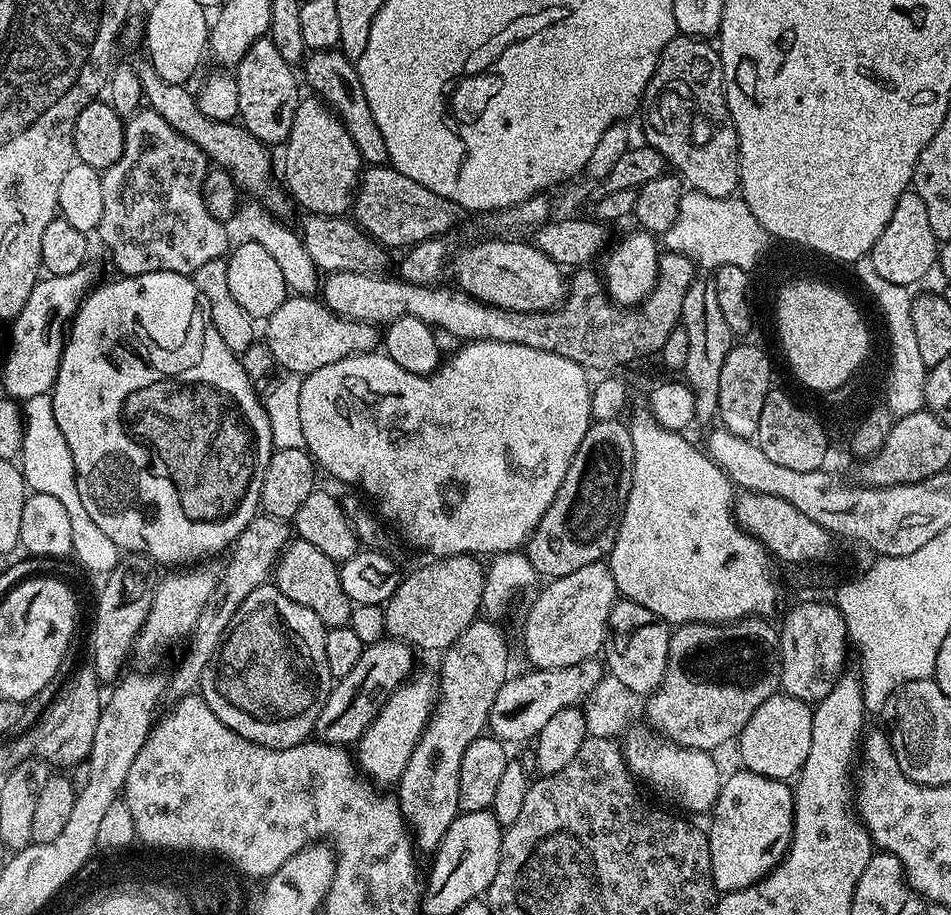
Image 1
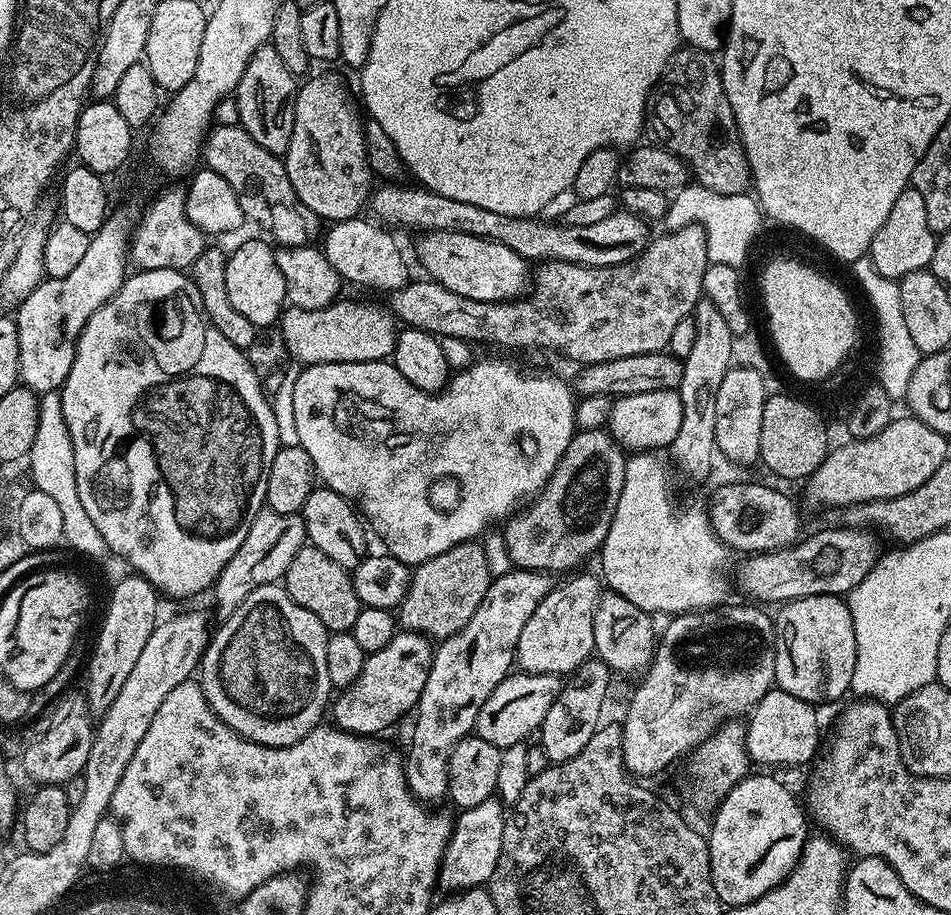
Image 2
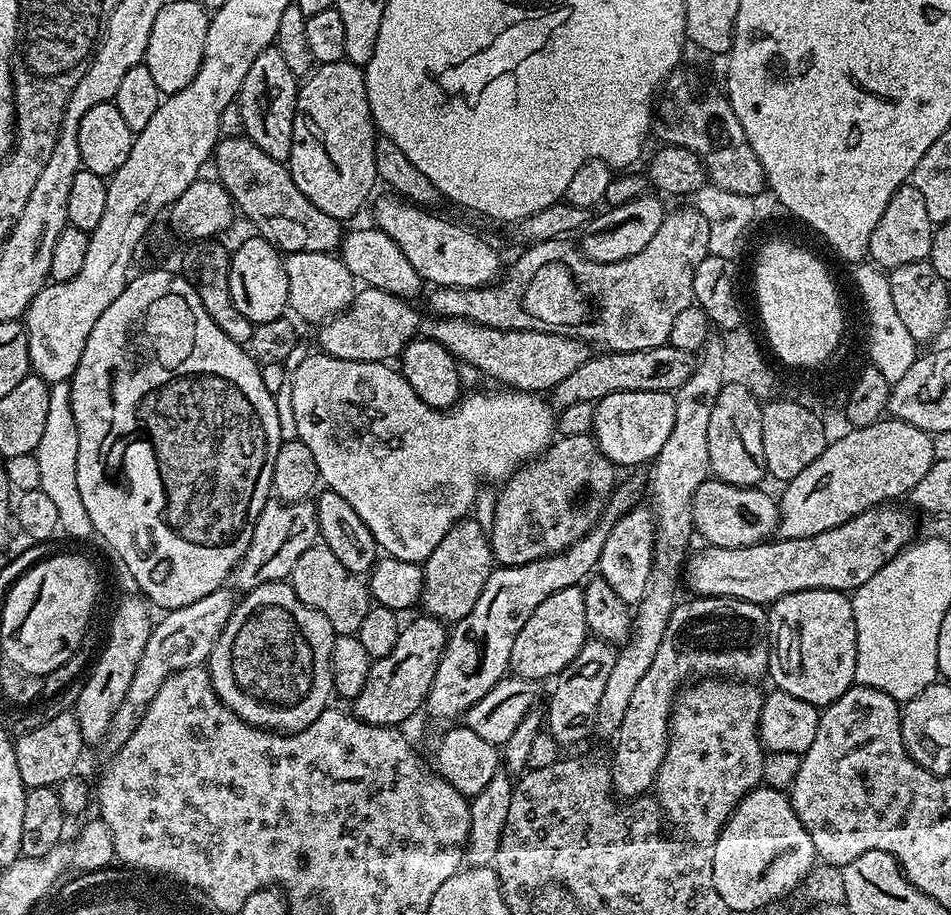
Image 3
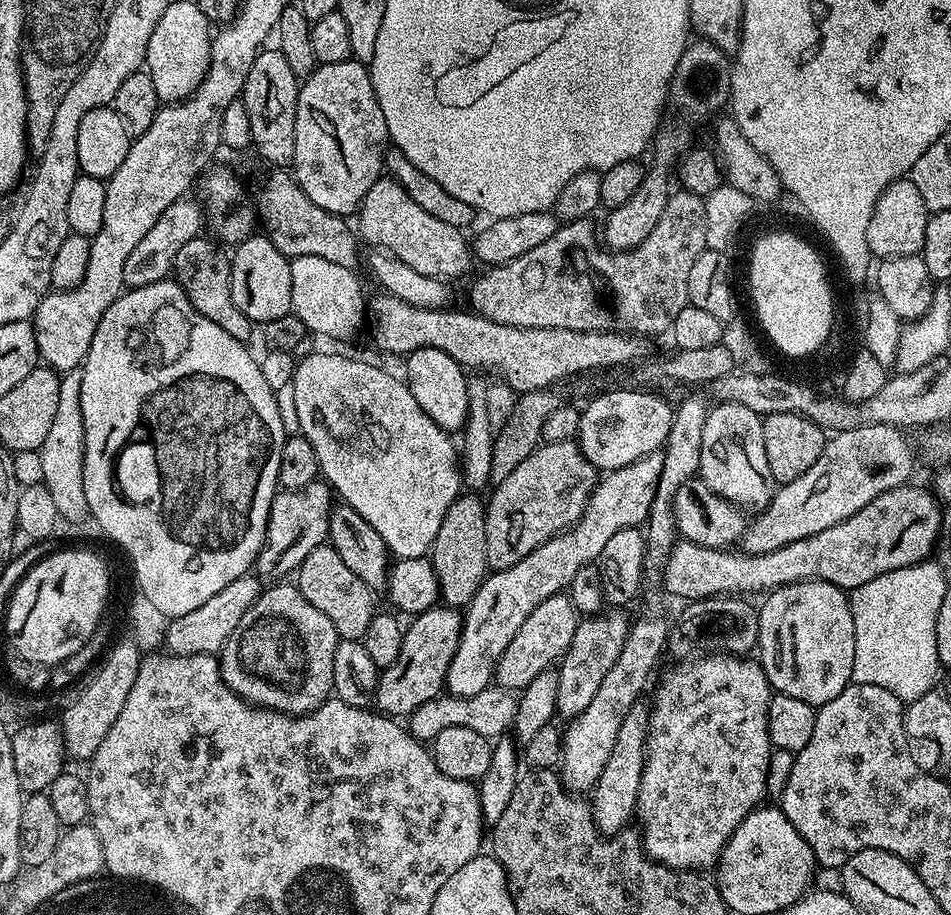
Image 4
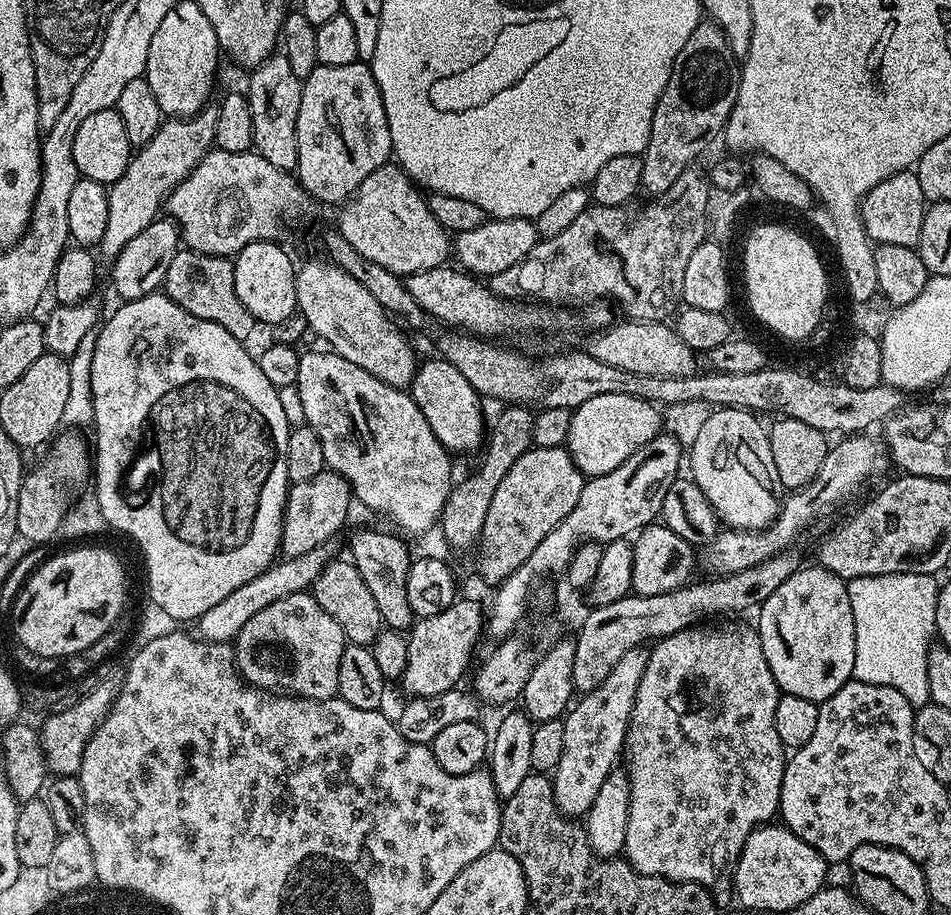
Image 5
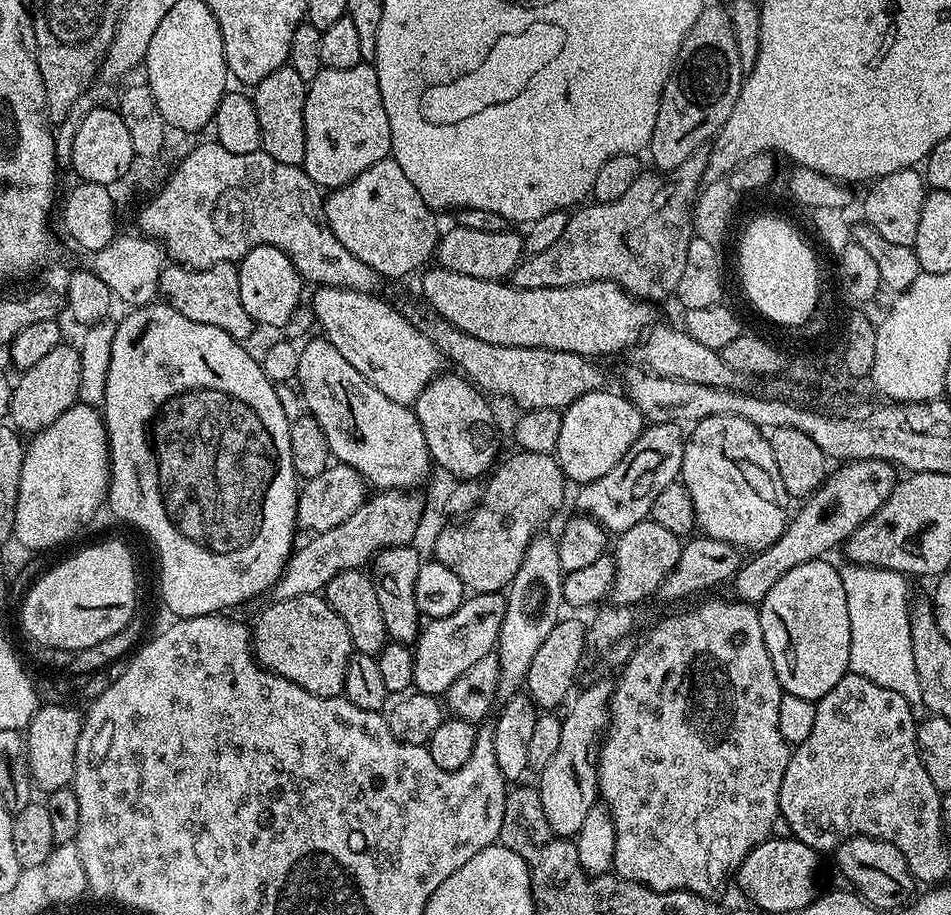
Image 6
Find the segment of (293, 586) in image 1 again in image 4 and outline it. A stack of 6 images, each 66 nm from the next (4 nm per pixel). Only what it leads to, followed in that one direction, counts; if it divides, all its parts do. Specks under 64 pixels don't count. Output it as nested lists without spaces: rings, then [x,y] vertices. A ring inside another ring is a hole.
[[[325,542],[318,545],[300,564],[294,576],[294,583],[300,589],[302,598],[310,602],[330,622],[334,622],[334,630],[340,640],[359,640],[363,641],[366,630],[370,630],[370,622],[376,617],[378,605],[374,597],[374,589],[366,586],[342,558],[338,558],[338,550],[334,550],[331,544]]]

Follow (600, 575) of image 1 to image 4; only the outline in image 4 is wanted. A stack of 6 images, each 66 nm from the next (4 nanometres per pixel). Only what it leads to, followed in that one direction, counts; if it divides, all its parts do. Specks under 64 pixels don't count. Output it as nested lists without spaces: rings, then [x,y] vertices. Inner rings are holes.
[[[567,595],[546,598],[546,602],[542,602],[542,606],[538,606],[538,610],[534,610],[534,614],[522,622],[522,630],[518,630],[510,646],[506,646],[496,667],[495,683],[509,690],[522,690],[530,686],[538,674],[549,671],[553,665],[563,660],[574,638],[577,623],[578,613]]]

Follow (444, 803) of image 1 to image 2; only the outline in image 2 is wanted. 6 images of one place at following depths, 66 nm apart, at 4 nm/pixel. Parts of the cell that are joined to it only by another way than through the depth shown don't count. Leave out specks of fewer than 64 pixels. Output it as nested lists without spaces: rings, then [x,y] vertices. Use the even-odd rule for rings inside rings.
[[[513,567],[511,572],[493,579],[486,598],[482,598],[482,606],[474,610],[474,618],[458,634],[435,645],[430,674],[414,709],[416,725],[412,728],[412,745],[404,760],[408,789],[425,804],[432,806],[435,800],[443,801],[447,797],[448,767],[454,746],[462,737],[473,735],[480,707],[494,694],[498,682],[513,671],[522,626],[530,622],[530,614],[538,610],[538,602],[553,587],[554,580],[549,573]]]

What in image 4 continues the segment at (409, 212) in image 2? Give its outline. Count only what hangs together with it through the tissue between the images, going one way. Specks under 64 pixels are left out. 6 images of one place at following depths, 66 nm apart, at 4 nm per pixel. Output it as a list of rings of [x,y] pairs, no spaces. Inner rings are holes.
[[[703,38],[691,41],[687,48],[684,49],[682,58],[679,59],[678,66],[672,75],[672,81],[668,84],[667,107],[672,108],[672,121],[665,123],[663,127],[657,131],[654,137],[654,143],[650,148],[650,157],[652,156],[652,165],[647,165],[644,177],[642,178],[642,186],[638,186],[638,190],[630,199],[622,206],[611,209],[607,213],[608,217],[604,220],[604,232],[602,228],[602,244],[605,249],[614,252],[629,252],[631,248],[636,248],[646,240],[650,230],[654,230],[654,226],[658,226],[658,218],[662,218],[662,210],[666,210],[666,202],[674,191],[674,184],[668,181],[668,175],[673,175],[674,169],[677,167],[678,161],[689,148],[693,147],[692,127],[695,124],[704,124],[708,119],[711,121],[717,115],[716,111],[720,107],[729,103],[732,94],[732,64],[730,63],[727,53],[718,50],[713,43]]]

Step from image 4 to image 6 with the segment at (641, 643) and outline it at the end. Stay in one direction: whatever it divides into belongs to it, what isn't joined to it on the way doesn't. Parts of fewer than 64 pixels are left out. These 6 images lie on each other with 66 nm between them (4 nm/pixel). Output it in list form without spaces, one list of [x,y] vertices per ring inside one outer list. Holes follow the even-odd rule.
[[[611,679],[600,680],[589,688],[581,687],[575,693],[576,701],[574,696],[567,705],[568,713],[562,716],[562,738],[559,739],[558,750],[545,768],[538,772],[542,810],[546,813],[546,822],[550,822],[559,836],[575,837],[576,832],[582,830],[582,822],[586,822],[586,814],[597,807],[596,761],[602,737],[610,723],[613,687]]]

